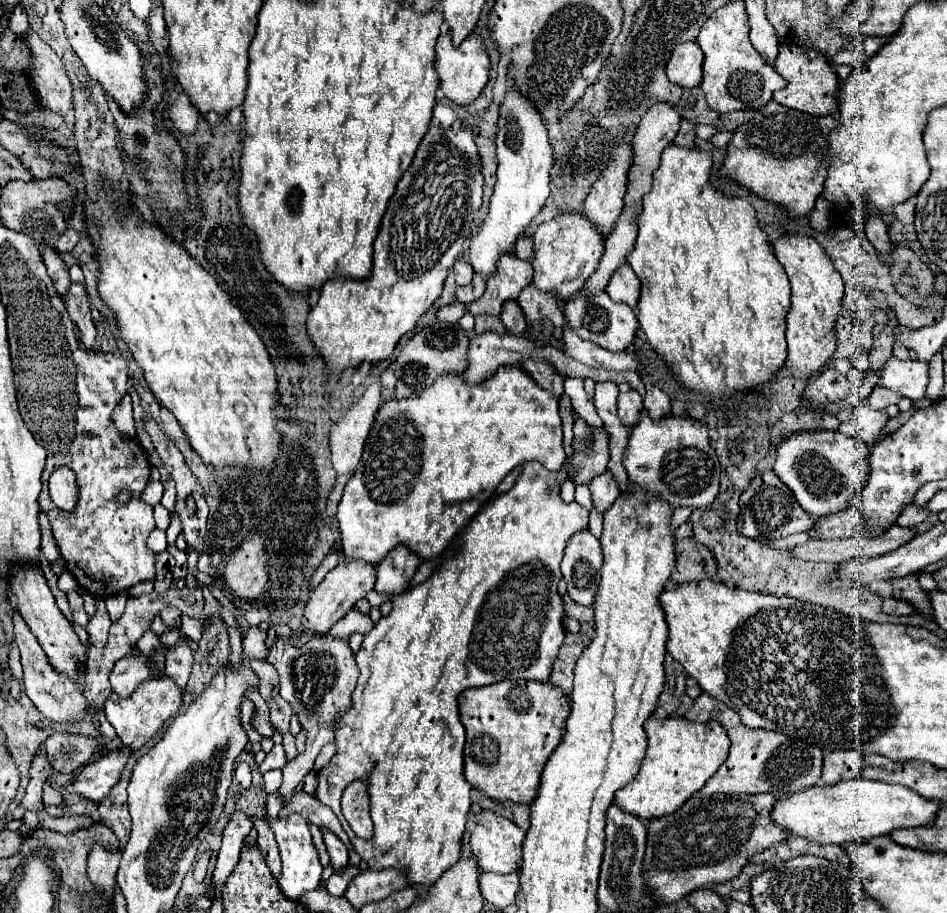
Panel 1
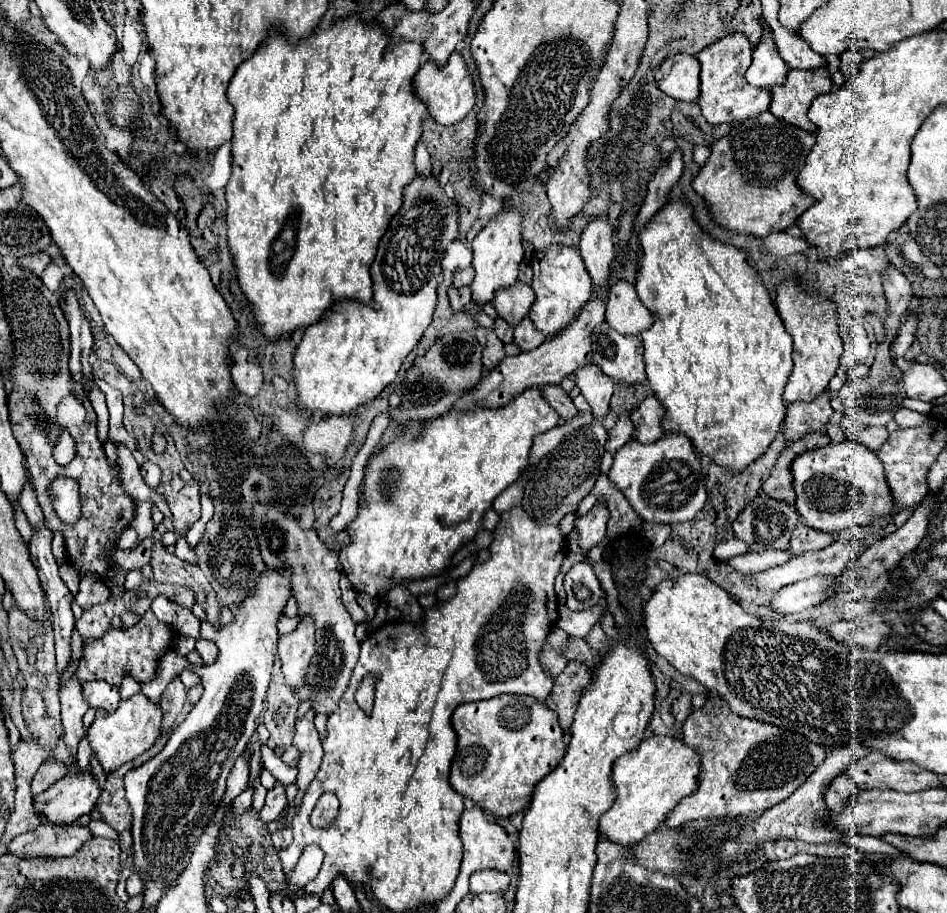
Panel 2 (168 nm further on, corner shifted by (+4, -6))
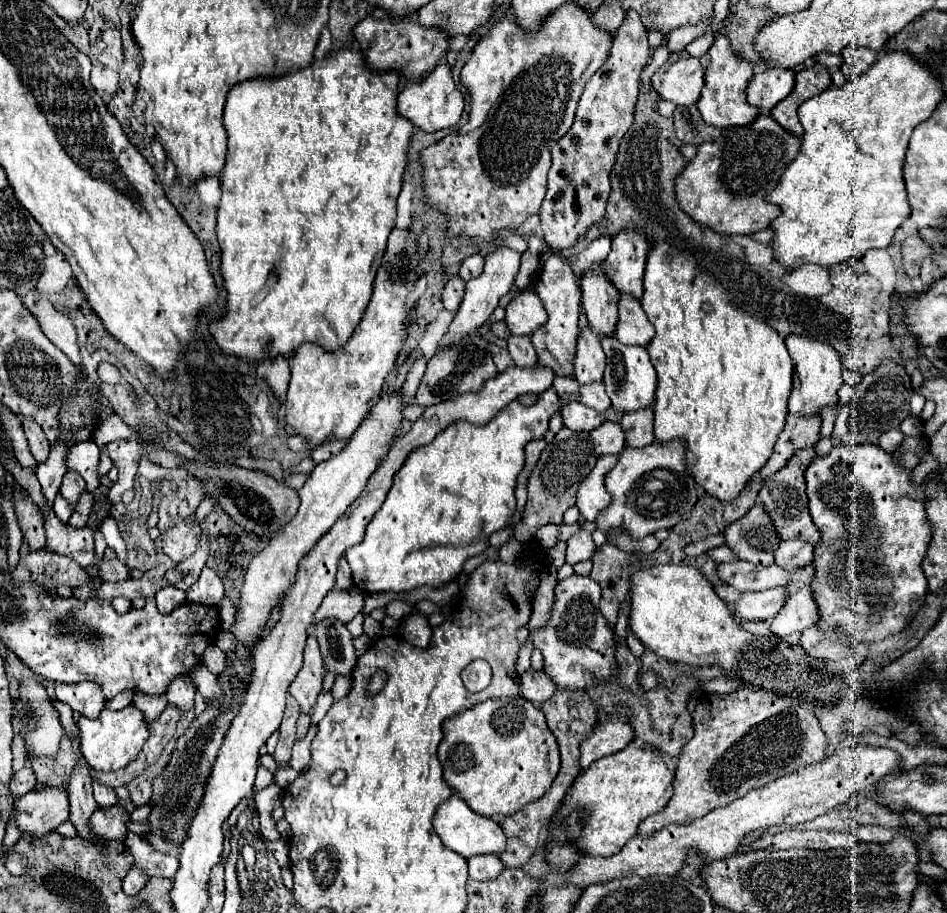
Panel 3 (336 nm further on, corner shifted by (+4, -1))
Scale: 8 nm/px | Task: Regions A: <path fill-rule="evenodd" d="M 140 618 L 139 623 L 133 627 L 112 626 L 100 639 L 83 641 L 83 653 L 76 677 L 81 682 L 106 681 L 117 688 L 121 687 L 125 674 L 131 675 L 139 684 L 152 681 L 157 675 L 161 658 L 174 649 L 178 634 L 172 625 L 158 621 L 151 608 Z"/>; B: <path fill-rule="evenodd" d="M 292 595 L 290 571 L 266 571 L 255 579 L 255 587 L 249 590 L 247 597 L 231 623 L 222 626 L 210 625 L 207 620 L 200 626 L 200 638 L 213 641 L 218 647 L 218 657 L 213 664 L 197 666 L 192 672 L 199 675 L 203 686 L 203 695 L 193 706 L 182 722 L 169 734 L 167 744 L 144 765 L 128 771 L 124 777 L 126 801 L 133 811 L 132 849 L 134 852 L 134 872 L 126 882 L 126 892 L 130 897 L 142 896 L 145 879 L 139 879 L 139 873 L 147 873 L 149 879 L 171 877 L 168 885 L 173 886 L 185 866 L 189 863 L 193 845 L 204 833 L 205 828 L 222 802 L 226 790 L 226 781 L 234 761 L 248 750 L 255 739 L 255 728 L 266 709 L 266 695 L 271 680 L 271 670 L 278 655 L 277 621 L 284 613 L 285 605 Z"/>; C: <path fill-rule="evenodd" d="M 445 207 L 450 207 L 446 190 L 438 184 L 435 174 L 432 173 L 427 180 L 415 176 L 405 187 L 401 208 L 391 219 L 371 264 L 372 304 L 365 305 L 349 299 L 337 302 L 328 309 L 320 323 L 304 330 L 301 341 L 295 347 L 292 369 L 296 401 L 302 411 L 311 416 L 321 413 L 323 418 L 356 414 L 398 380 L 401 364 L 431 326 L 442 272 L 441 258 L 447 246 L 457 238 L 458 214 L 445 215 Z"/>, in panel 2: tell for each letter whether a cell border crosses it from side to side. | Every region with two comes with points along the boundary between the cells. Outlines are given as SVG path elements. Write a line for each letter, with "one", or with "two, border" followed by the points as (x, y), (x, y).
A: one
B: one
C: one

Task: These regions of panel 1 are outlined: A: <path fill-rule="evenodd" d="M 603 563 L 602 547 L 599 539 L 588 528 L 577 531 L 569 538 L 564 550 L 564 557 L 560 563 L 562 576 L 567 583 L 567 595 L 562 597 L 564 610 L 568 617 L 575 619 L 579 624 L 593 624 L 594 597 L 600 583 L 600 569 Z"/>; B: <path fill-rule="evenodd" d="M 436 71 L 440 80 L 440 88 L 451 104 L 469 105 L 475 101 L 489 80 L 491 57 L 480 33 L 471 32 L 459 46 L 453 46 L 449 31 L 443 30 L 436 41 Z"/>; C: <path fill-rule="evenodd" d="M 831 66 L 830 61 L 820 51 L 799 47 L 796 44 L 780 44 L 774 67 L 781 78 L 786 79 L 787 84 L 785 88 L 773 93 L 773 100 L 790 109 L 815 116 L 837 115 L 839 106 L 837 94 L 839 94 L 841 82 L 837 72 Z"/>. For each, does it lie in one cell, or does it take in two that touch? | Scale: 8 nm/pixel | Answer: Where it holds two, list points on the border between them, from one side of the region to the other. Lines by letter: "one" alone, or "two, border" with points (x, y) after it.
A: two, border (567, 593), (578, 604), (591, 606)
B: one
C: one

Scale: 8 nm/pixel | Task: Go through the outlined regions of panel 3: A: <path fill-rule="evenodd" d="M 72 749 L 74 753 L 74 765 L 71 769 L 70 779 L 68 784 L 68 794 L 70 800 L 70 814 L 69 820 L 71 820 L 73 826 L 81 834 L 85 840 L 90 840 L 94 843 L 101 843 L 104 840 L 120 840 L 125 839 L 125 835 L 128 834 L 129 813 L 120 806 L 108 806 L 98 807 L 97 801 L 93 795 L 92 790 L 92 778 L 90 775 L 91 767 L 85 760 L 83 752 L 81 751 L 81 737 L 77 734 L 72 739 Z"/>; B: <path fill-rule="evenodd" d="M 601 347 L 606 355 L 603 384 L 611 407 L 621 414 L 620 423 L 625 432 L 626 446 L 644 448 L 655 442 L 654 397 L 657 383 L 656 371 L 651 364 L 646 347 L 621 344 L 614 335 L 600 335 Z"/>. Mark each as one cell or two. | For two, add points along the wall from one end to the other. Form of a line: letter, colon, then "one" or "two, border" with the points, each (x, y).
A: two, border (98, 809), (95, 809), (90, 814), (86, 825), (89, 832), (95, 838), (102, 840)
B: two, border (652, 406), (648, 405), (625, 411), (621, 414)

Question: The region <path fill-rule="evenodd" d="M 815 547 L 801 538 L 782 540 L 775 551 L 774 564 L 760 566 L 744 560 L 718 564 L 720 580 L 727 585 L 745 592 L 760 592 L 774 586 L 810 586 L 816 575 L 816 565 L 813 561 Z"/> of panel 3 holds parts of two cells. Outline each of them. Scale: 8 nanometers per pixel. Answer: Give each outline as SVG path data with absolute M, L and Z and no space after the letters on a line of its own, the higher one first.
M801 538L782 540L775 551L774 563L787 571L813 561L815 547Z
M740 559L731 563L718 564L720 580L741 593L760 592L774 586L791 586L793 588L810 586L816 571L814 561L791 571L780 568L775 563L760 566Z

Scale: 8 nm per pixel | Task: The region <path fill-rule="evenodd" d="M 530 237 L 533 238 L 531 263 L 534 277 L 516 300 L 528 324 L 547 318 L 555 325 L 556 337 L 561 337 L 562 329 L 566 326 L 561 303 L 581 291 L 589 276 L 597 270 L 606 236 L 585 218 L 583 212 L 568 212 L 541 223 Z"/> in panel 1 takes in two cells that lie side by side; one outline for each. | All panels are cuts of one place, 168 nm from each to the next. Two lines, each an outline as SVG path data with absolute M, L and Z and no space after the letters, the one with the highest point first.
M568 212L541 223L530 237L533 238L532 283L538 290L553 291L560 303L584 288L589 276L597 270L606 241L606 236L585 218L583 212Z
M529 283L521 290L517 303L525 314L528 324L547 318L555 325L556 337L562 336L562 329L566 326L561 303L553 291L541 291L533 283Z

